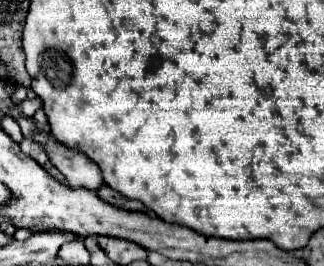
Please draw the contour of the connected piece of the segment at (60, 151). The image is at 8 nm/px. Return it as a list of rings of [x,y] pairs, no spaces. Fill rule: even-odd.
[[[37,132],[33,140],[45,148],[51,164],[67,178],[69,186],[97,190],[103,184],[99,166],[95,166],[95,162],[91,162],[83,152],[77,152],[59,144],[53,136],[45,132]]]

